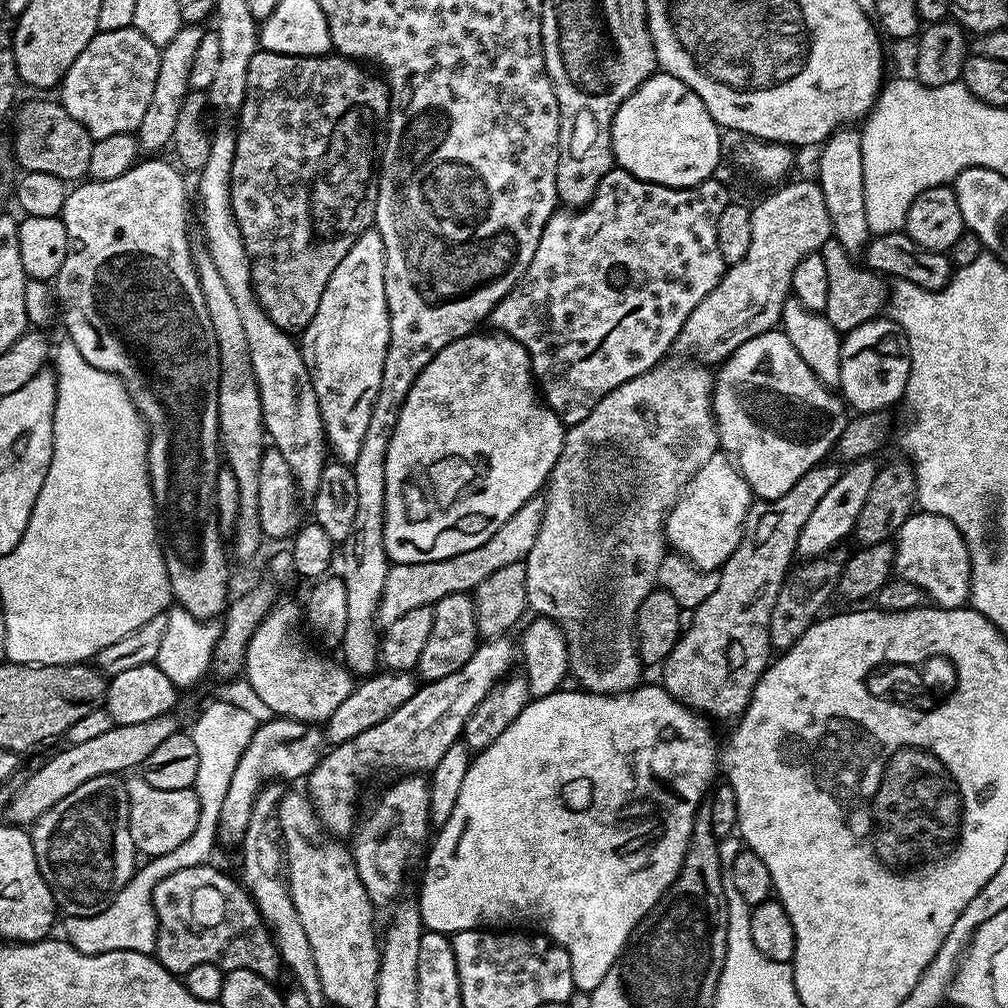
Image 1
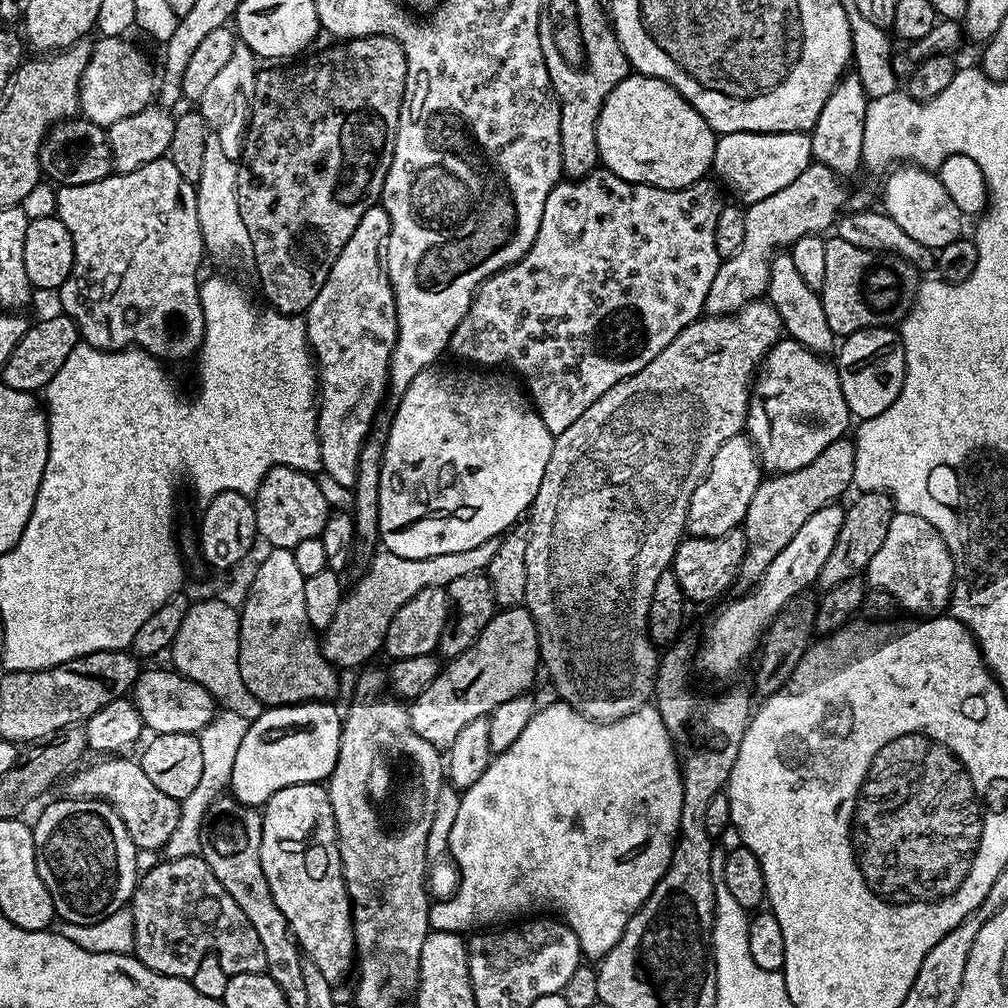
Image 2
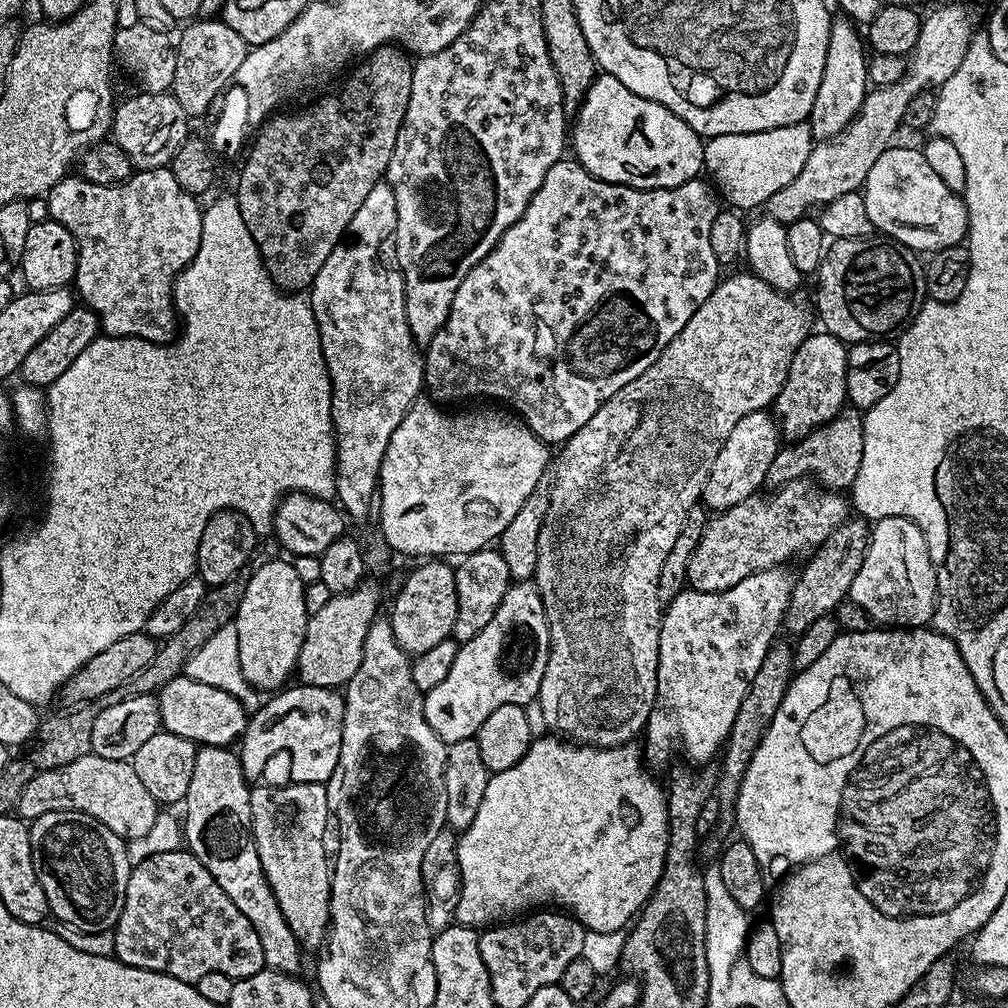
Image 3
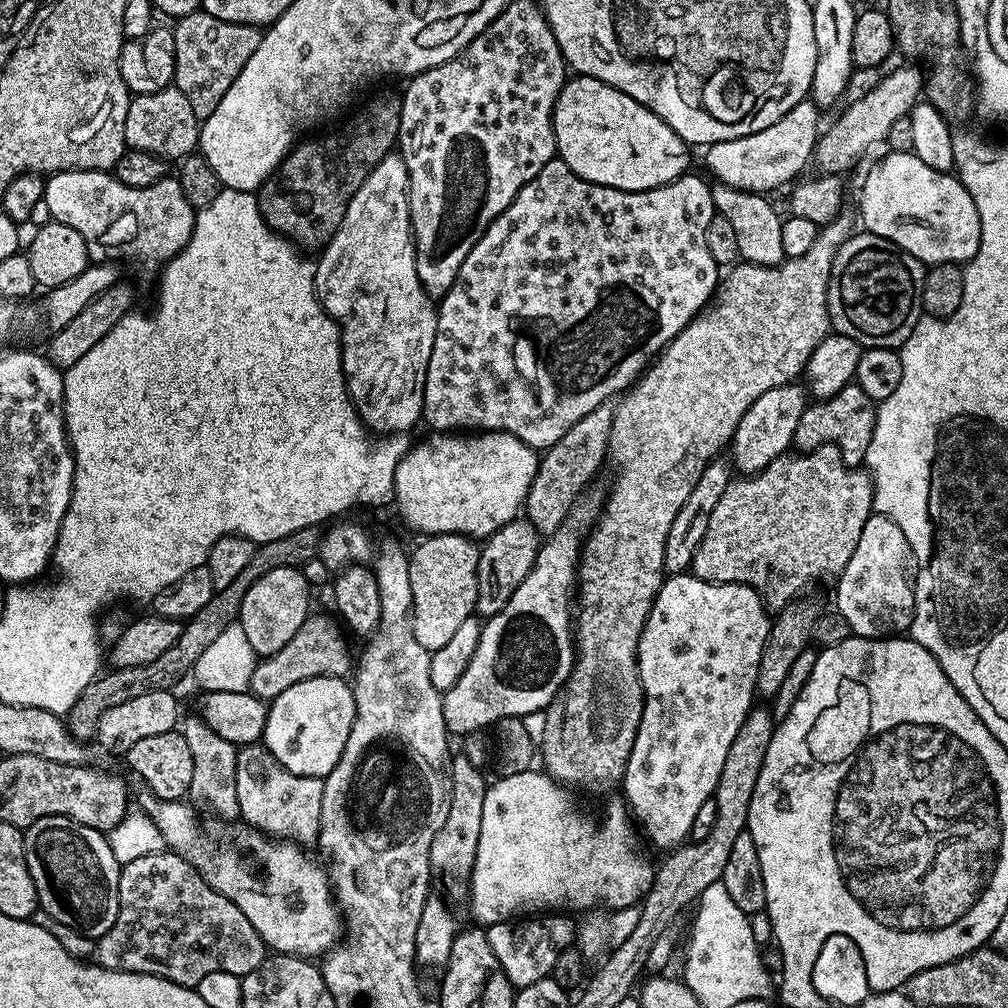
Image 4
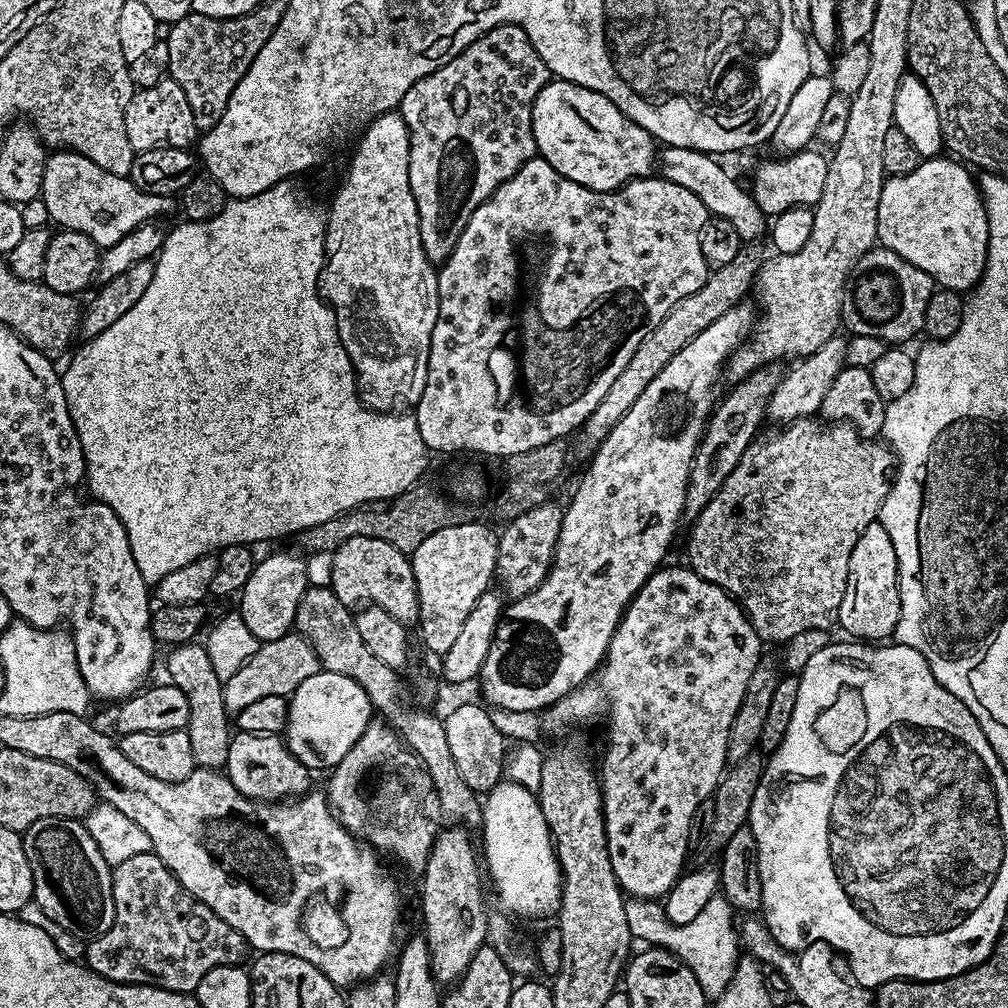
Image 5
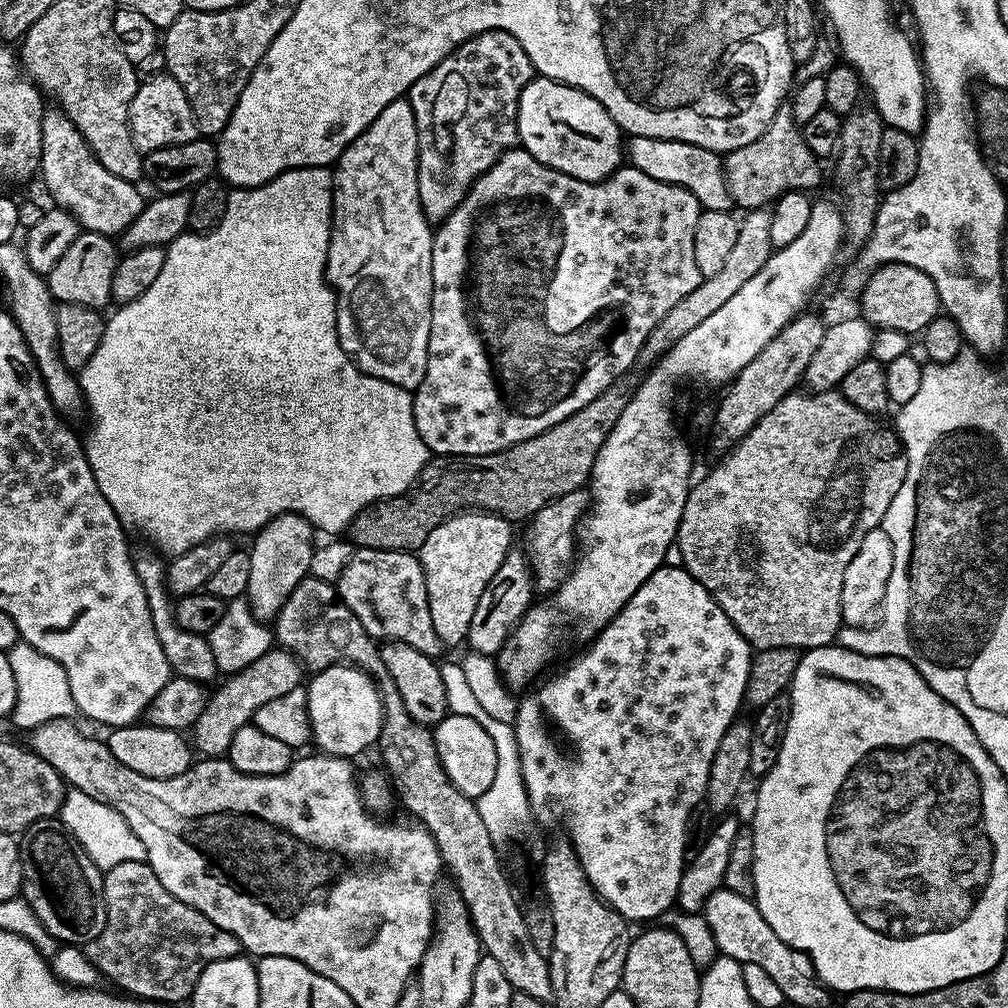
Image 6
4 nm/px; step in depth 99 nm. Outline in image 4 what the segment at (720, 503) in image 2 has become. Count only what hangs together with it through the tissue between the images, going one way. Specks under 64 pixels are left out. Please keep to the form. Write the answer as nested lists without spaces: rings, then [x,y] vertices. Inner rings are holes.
[[[793,382],[766,390],[766,394],[755,400],[746,414],[742,414],[730,441],[730,464],[737,473],[760,472],[770,461],[785,455],[793,447],[794,430],[798,430],[798,420],[802,418],[806,407],[804,392],[798,385]]]

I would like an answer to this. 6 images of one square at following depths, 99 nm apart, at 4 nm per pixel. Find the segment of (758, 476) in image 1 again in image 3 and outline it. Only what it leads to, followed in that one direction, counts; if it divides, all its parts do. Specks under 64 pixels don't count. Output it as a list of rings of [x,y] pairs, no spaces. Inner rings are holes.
[[[820,330],[810,334],[798,346],[786,374],[786,382],[776,395],[774,405],[778,417],[778,427],[785,437],[799,438],[808,436],[816,428],[821,428],[842,411],[848,399],[847,360],[848,351],[844,341],[829,332]]]

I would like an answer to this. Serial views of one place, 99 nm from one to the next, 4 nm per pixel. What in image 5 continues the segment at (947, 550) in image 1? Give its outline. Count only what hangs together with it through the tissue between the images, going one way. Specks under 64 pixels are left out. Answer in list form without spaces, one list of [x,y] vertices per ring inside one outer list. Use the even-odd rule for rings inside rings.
[[[877,522],[862,530],[862,538],[858,538],[854,554],[850,554],[846,594],[842,598],[838,624],[857,641],[884,642],[895,633],[899,617],[900,566],[890,534]]]

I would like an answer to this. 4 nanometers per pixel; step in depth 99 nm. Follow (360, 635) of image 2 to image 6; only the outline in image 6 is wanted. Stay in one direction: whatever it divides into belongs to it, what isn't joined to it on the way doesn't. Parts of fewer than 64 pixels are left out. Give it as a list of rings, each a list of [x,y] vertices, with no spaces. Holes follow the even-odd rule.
[[[273,646],[258,662],[246,666],[241,672],[233,672],[216,693],[207,697],[198,722],[190,729],[190,740],[195,751],[204,758],[220,758],[227,753],[230,742],[242,726],[252,723],[258,706],[266,706],[273,698],[282,698],[290,690],[301,687],[300,672],[302,665],[290,652],[279,646]]]

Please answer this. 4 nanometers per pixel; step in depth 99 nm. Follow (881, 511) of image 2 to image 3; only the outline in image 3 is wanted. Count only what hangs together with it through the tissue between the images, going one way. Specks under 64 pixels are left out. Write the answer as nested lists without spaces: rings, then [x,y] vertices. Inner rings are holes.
[[[849,518],[834,529],[832,533],[828,535],[827,540],[803,561],[803,563],[805,562],[804,569],[801,570],[800,576],[798,572],[798,575],[795,577],[792,585],[792,593],[790,594],[790,602],[786,606],[786,614],[784,615],[784,622],[782,625],[785,633],[787,631],[792,632],[791,634],[804,632],[806,626],[818,622],[818,618],[835,613],[836,607],[848,599],[848,591],[854,582],[854,574],[858,574],[858,570],[862,567],[862,558],[868,549],[869,535],[870,524],[867,519]]]

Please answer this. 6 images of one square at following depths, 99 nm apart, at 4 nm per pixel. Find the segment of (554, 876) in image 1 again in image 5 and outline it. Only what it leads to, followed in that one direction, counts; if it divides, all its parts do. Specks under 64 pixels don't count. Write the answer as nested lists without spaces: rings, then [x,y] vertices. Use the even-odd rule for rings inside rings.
[[[501,782],[492,787],[482,800],[482,829],[484,828],[484,848],[482,844],[482,864],[486,876],[492,879],[496,887],[496,896],[505,913],[513,917],[525,916],[528,920],[540,920],[543,916],[555,917],[560,909],[562,881],[560,863],[552,847],[552,835],[546,824],[546,818],[540,809],[535,791],[513,782]]]

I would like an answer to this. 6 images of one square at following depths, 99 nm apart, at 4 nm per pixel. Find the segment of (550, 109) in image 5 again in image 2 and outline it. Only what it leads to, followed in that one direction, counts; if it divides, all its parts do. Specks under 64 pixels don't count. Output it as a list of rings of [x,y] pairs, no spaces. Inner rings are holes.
[[[630,74],[606,98],[596,123],[596,145],[600,164],[618,178],[631,184],[649,184],[655,188],[689,188],[705,179],[712,168],[717,133],[704,121],[702,114],[694,110],[690,102],[676,88],[671,88],[658,78],[643,74]]]

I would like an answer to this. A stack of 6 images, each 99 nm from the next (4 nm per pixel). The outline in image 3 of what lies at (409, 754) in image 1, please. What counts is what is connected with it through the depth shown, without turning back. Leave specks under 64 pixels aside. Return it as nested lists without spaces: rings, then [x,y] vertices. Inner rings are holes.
[[[532,582],[513,583],[494,618],[474,638],[457,647],[450,674],[434,690],[424,693],[430,730],[447,745],[471,740],[482,722],[504,703],[530,705],[540,695],[549,654],[550,630],[540,591]]]

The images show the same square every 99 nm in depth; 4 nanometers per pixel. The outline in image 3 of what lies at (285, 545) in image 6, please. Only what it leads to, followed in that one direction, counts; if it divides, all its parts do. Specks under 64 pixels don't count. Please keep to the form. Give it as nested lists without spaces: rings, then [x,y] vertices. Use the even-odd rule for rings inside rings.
[[[284,558],[264,560],[254,578],[250,578],[250,586],[246,586],[242,606],[238,606],[234,621],[238,630],[238,662],[242,666],[246,682],[257,690],[280,690],[291,681],[288,679],[293,679],[310,615],[304,601],[305,587],[302,578],[298,578],[298,570],[294,570],[292,563],[287,559],[284,561]]]

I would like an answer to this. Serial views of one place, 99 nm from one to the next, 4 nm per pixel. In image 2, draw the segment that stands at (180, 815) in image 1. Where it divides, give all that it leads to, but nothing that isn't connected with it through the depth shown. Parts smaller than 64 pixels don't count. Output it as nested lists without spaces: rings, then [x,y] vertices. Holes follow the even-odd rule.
[[[104,758],[101,764],[96,764],[93,768],[85,770],[81,776],[73,775],[72,781],[68,784],[67,795],[72,798],[87,798],[90,800],[105,800],[109,806],[118,814],[118,818],[122,818],[122,822],[126,826],[126,830],[130,834],[130,838],[135,842],[137,849],[148,852],[163,849],[164,844],[170,838],[170,834],[174,834],[174,826],[178,826],[178,814],[180,813],[180,801],[170,798],[170,794],[162,794],[162,790],[158,790],[158,786],[154,786],[154,782],[150,782],[150,778],[146,778],[146,770],[142,770],[142,766],[135,759],[132,760],[108,760],[112,758]]]

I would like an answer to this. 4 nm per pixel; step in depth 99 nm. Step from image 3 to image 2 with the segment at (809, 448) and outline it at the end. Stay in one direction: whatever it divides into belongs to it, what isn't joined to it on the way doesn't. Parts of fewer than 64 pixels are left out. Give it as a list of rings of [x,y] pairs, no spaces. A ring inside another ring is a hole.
[[[851,439],[835,440],[810,466],[802,466],[802,470],[781,472],[761,479],[758,490],[754,490],[754,498],[750,498],[750,506],[746,510],[746,518],[742,525],[746,547],[740,563],[739,583],[744,586],[755,586],[760,583],[770,562],[778,558],[778,554],[798,534],[802,522],[810,518],[810,514],[822,510],[822,506],[839,501],[840,495],[847,488],[853,487],[855,443]]]

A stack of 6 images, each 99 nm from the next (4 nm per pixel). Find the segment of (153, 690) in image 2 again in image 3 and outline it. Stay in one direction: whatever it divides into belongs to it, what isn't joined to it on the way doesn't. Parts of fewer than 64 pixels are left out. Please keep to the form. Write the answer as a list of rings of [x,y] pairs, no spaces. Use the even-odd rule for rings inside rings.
[[[183,674],[166,682],[166,686],[158,690],[158,699],[163,731],[178,734],[178,738],[193,740],[197,746],[235,745],[248,728],[250,714],[242,702],[234,698],[234,694],[226,694],[226,690],[218,690],[218,686],[206,686],[206,682],[192,680]]]

